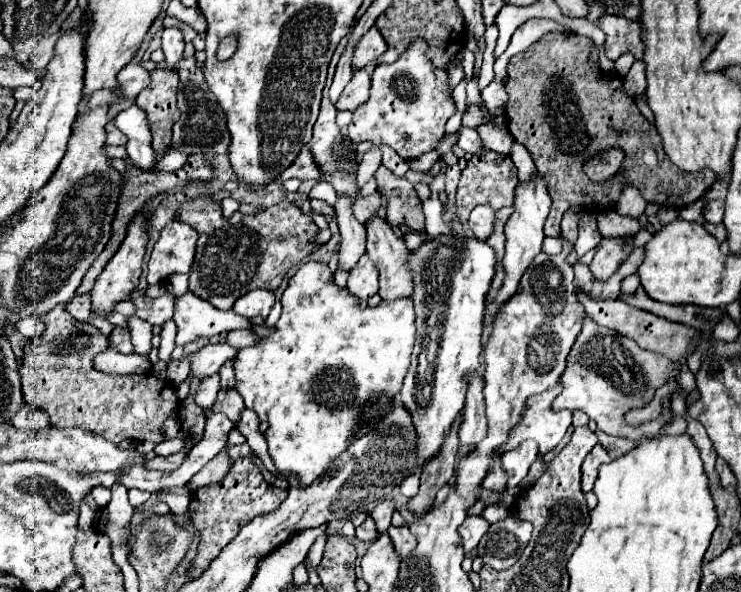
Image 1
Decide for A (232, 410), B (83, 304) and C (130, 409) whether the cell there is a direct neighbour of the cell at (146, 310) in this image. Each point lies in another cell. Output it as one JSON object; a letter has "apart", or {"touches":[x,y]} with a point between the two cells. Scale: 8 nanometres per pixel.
{"A":"apart","B":"apart","C":"apart"}

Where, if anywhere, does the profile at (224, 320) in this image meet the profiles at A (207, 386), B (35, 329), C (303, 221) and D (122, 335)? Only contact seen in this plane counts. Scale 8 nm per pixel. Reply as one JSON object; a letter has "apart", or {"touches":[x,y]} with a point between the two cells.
{"A":"apart","B":"apart","C":{"touches":[208,301]},"D":"apart"}

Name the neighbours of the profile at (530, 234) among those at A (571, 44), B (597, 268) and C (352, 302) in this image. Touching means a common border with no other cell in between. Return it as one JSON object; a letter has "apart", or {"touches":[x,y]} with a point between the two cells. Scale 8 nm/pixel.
{"A":{"touches":[549,210]},"B":"apart","C":"apart"}

